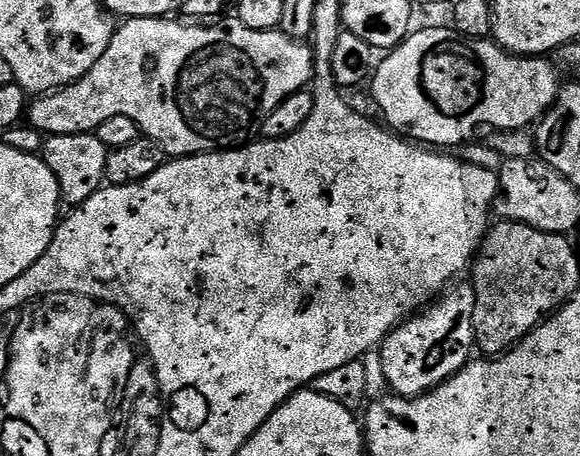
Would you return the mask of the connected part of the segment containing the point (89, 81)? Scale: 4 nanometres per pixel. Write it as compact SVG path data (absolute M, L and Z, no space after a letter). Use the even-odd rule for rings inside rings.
M160 17L157 19L127 19L124 27L120 26L115 34L111 37L111 44L105 49L105 53L98 59L88 71L82 75L75 83L70 83L68 87L62 87L57 91L43 93L38 96L39 99L30 104L29 123L36 131L44 136L52 135L90 135L98 132L102 123L109 121L109 117L129 117L139 127L140 132L146 138L151 139L171 157L194 157L199 154L220 151L222 149L231 149L236 145L244 144L251 130L258 128L263 122L263 118L285 97L293 93L304 90L308 86L307 82L311 79L311 70L314 69L315 63L311 60L311 51L306 46L306 42L298 39L291 39L284 35L278 29L258 31L249 28L240 21L233 23L219 23L216 27L207 27L211 25L192 25L190 22L174 23L174 18Z

